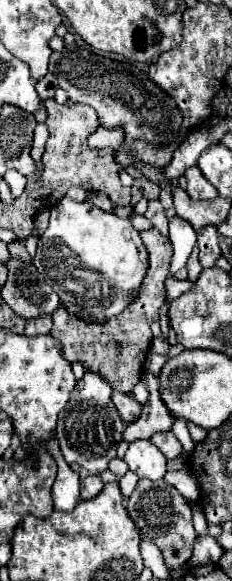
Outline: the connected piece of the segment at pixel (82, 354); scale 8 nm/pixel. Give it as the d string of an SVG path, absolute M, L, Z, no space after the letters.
M157 229L141 231L141 239L149 251L149 273L145 275L137 301L129 305L129 309L125 309L121 315L109 319L103 325L85 323L69 315L63 307L57 309L57 313L53 313L53 333L51 335L59 341L63 357L69 363L81 361L85 371L99 373L101 377L105 377L105 381L109 381L109 385L115 391L123 391L123 393L131 393L131 389L137 385L141 377L143 363L145 363L145 357L147 357L147 351L153 339L151 323L159 321L159 309L165 303L163 281L169 275L169 265L173 257L171 241L165 239Z

